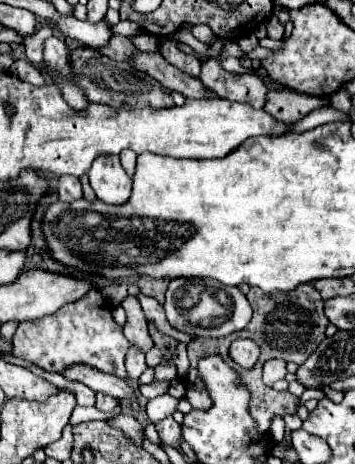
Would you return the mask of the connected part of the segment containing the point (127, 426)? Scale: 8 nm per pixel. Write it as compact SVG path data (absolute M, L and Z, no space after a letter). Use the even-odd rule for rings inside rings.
M120 413L116 419L110 421L110 425L122 429L136 445L142 445L142 437L140 437L140 431L144 429L132 415L126 415L126 413Z

